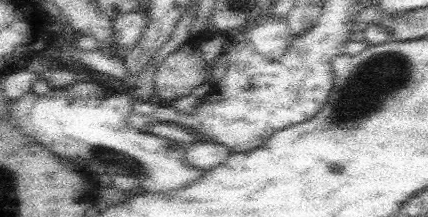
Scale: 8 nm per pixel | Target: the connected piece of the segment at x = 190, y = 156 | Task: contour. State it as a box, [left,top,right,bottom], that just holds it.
[186,139,232,171]

